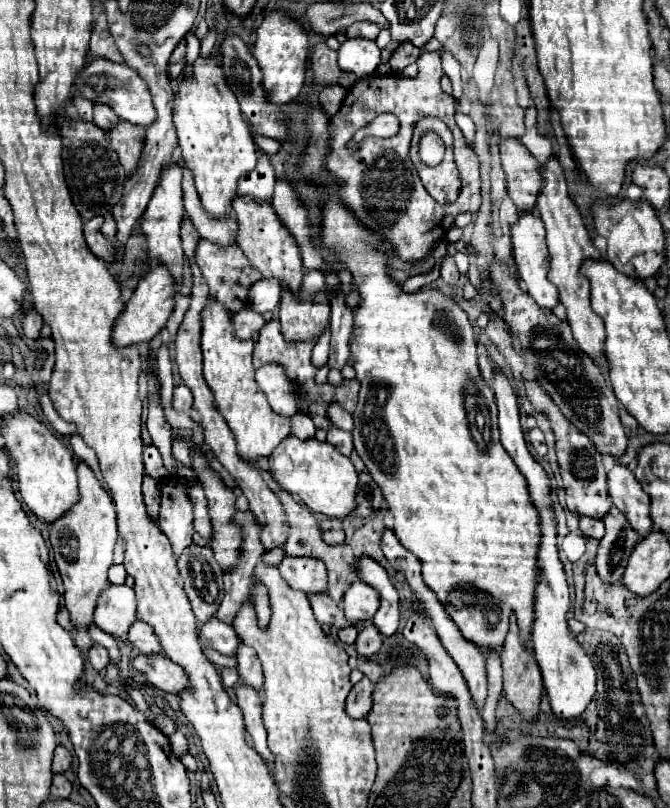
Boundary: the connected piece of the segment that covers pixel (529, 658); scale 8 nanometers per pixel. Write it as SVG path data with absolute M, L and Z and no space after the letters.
M511 614L511 626L509 626L505 644L501 648L501 664L503 664L503 692L505 692L505 696L523 714L523 718L533 720L537 716L537 706L539 706L539 698L543 692L543 678L539 672L539 664L533 656L533 650L521 642L521 632L517 628L515 614Z

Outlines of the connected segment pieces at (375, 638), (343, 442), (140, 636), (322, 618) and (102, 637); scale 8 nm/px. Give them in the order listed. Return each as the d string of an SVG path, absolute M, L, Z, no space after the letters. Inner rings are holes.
M367 624L367 626L363 626L361 632L359 632L359 636L357 636L357 640L355 640L355 648L357 648L359 656L369 658L371 654L379 652L381 640L383 640L383 636L379 636L379 630L377 630L373 624Z
M329 428L327 430L327 442L337 446L339 452L345 454L345 456L349 456L351 450L353 450L353 436L351 436L351 432L345 432L341 428Z
M141 622L131 624L131 628L127 632L127 640L131 642L131 646L139 648L141 652L147 652L147 654L161 652L159 642L155 642L155 638L151 634L151 628L147 624L141 624Z
M325 592L311 594L309 602L311 602L311 608L313 608L315 618L317 618L319 624L331 624L335 628L357 626L357 622L347 622L347 618L343 616L343 610L331 600L329 594L325 594Z
M91 624L91 626L87 628L87 634L89 634L89 638L93 638L93 642L97 642L97 644L101 644L101 646L107 648L107 652L109 652L109 656L111 656L111 660L113 660L115 664L119 662L119 648L117 648L117 642L113 640L111 634L103 632L103 630L101 630L99 626L95 626L95 624Z

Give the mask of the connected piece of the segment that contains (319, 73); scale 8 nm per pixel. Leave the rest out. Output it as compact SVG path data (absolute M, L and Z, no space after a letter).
M319 42L311 52L311 74L317 84L333 84L345 76L351 76L351 72L337 66L337 54L331 52L323 42Z

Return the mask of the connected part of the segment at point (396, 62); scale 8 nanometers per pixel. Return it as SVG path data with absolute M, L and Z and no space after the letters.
M401 42L393 52L391 52L391 58L389 58L389 66L393 72L401 72L405 66L413 64L417 58L419 58L421 50L417 46L413 46L411 42Z

